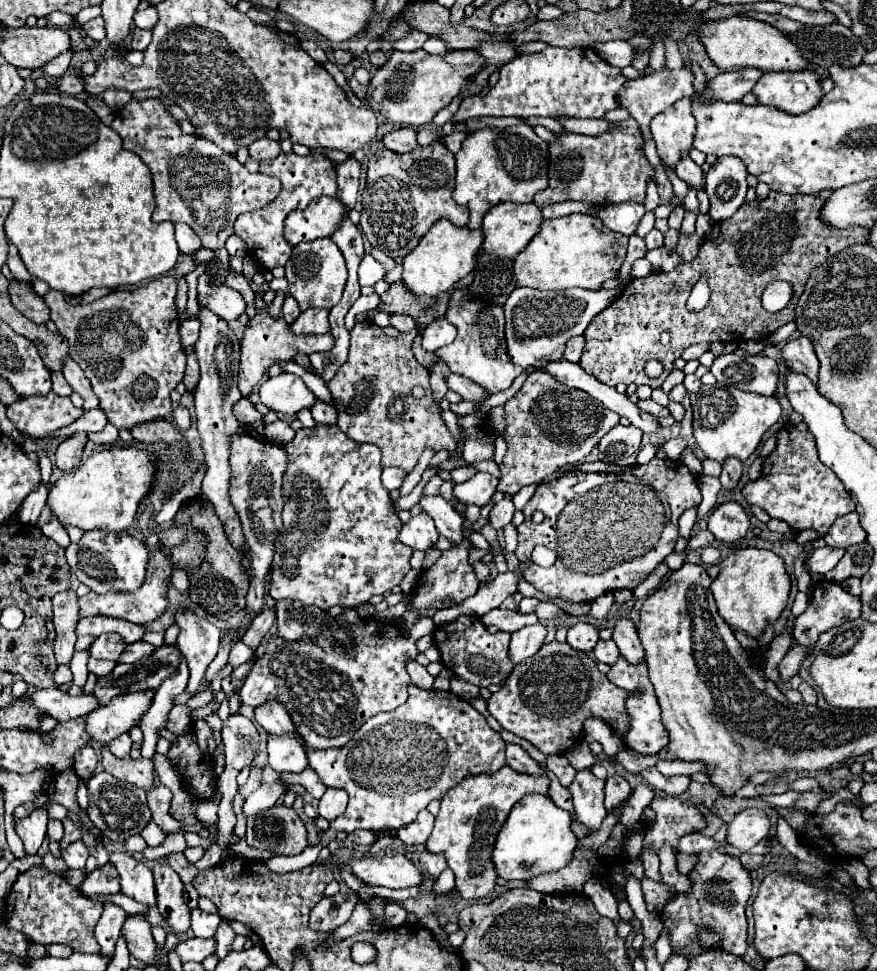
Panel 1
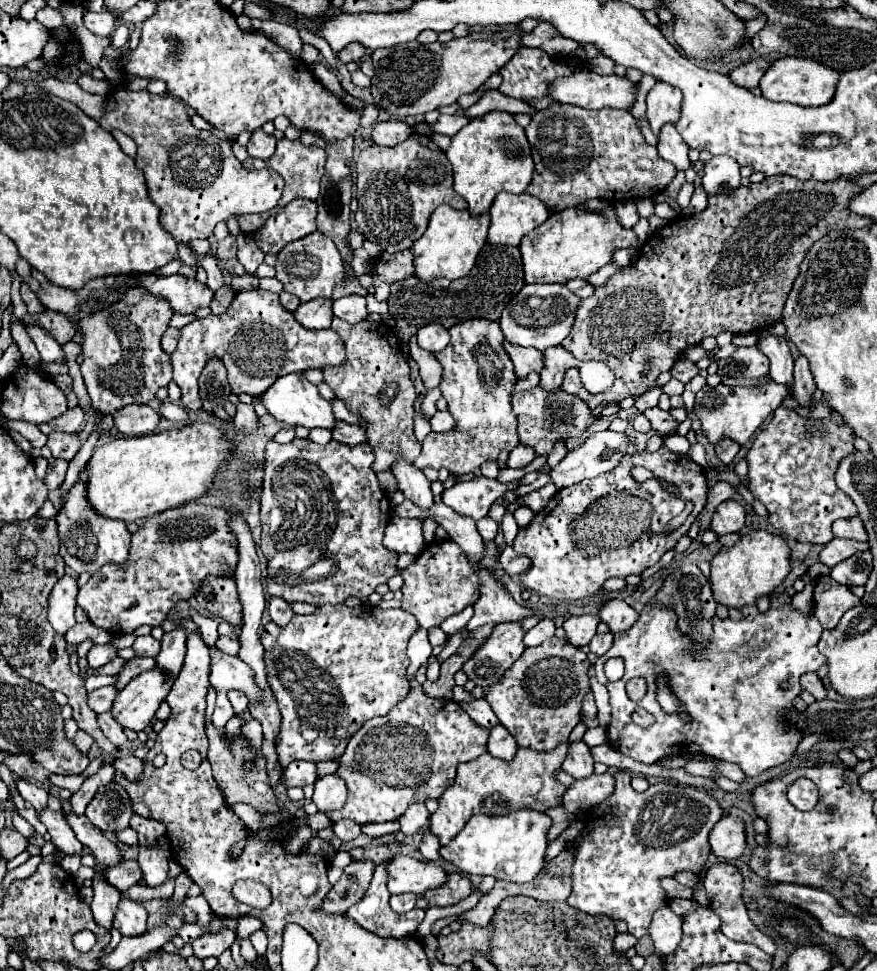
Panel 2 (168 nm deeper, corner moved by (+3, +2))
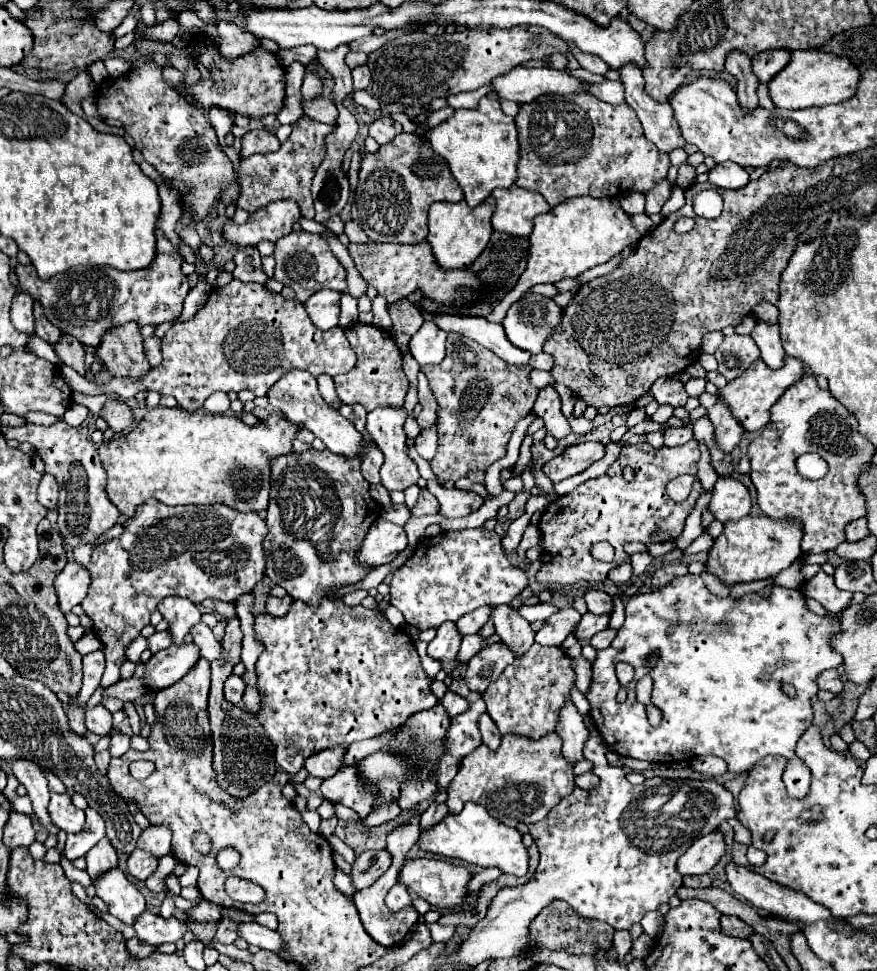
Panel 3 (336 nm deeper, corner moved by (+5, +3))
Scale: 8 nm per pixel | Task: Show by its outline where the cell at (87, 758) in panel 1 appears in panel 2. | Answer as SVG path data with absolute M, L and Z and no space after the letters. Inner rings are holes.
M78 730L76 738L74 738L74 744L76 744L76 748L78 748L82 754L88 754L88 752L90 752L90 746L94 744L94 740L92 740L92 738L90 738L86 732Z

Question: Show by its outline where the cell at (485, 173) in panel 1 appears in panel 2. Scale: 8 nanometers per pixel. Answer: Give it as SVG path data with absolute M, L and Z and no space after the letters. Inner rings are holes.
M488 112L472 118L454 138L446 156L454 170L454 190L468 202L468 212L480 216L488 212L498 192L522 194L532 178L534 162L526 132L508 112Z

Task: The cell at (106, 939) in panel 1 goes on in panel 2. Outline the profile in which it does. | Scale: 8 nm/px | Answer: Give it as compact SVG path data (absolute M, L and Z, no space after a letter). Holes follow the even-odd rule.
M94 866L96 868L96 876L92 880L92 888L94 888L94 900L92 900L92 914L94 914L94 920L100 928L106 928L110 930L112 928L112 920L114 920L114 912L118 910L118 900L120 900L120 890L116 890L114 886L110 886L104 876L102 876L102 870L100 866Z

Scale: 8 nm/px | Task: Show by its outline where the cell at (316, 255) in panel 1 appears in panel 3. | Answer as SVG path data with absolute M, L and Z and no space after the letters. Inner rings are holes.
M296 229L284 235L282 239L276 241L274 257L276 257L274 279L286 287L292 287L300 303L304 303L310 295L314 295L320 289L334 289L338 293L346 291L346 269L332 255L328 243L316 233L306 233L302 229Z

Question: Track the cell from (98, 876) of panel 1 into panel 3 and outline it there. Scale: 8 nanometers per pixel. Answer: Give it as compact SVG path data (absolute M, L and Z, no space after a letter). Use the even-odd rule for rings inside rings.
M136 849L128 857L128 873L136 877L138 881L146 881L158 867L158 859L154 855L148 855L144 849Z

